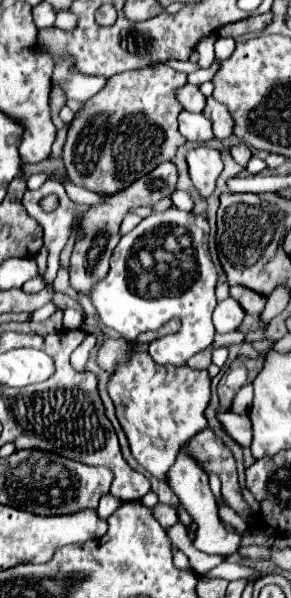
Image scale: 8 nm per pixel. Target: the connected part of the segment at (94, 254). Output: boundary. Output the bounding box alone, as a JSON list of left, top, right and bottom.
[70,162,178,294]

